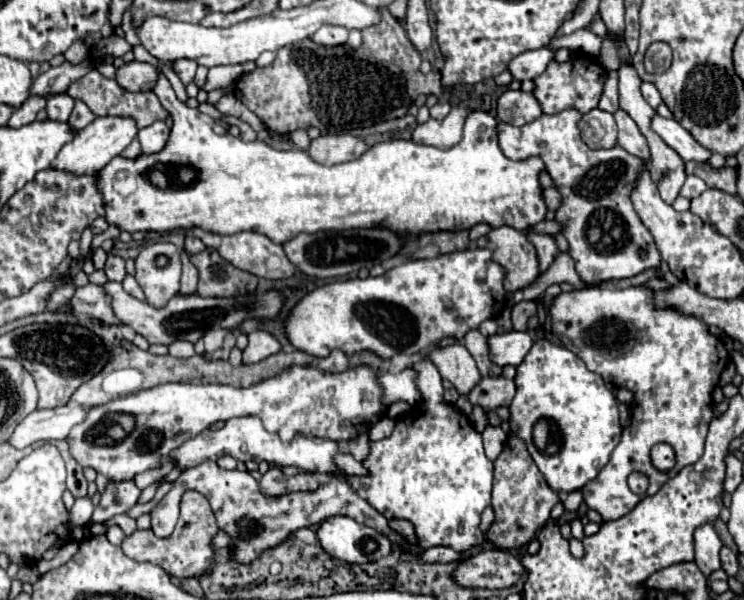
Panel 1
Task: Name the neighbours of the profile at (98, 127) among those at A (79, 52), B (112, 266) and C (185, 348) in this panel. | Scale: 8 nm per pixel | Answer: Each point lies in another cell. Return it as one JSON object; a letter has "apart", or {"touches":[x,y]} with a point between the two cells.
{"A":"apart","B":"apart","C":"apart"}

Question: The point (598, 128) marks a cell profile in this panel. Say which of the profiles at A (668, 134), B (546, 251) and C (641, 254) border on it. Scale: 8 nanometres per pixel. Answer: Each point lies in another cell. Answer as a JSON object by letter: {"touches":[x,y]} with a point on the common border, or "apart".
{"A":"apart","B":"apart","C":{"touches":[584,139]}}

